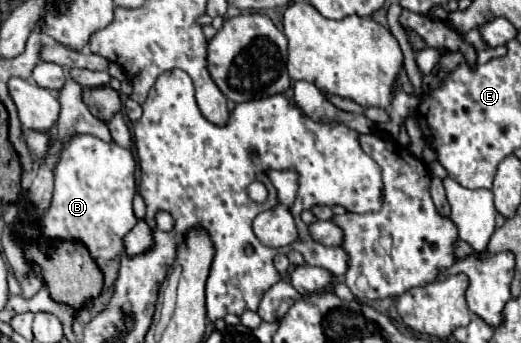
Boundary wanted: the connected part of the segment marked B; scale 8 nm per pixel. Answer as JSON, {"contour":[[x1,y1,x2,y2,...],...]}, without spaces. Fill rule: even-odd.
{"contour":[[75,133,59,151,53,169,53,203,41,219,41,235,51,245,59,241,79,241,93,259,115,259,123,253,123,237,135,227,133,213,135,159,129,149,105,143,93,135]]}

